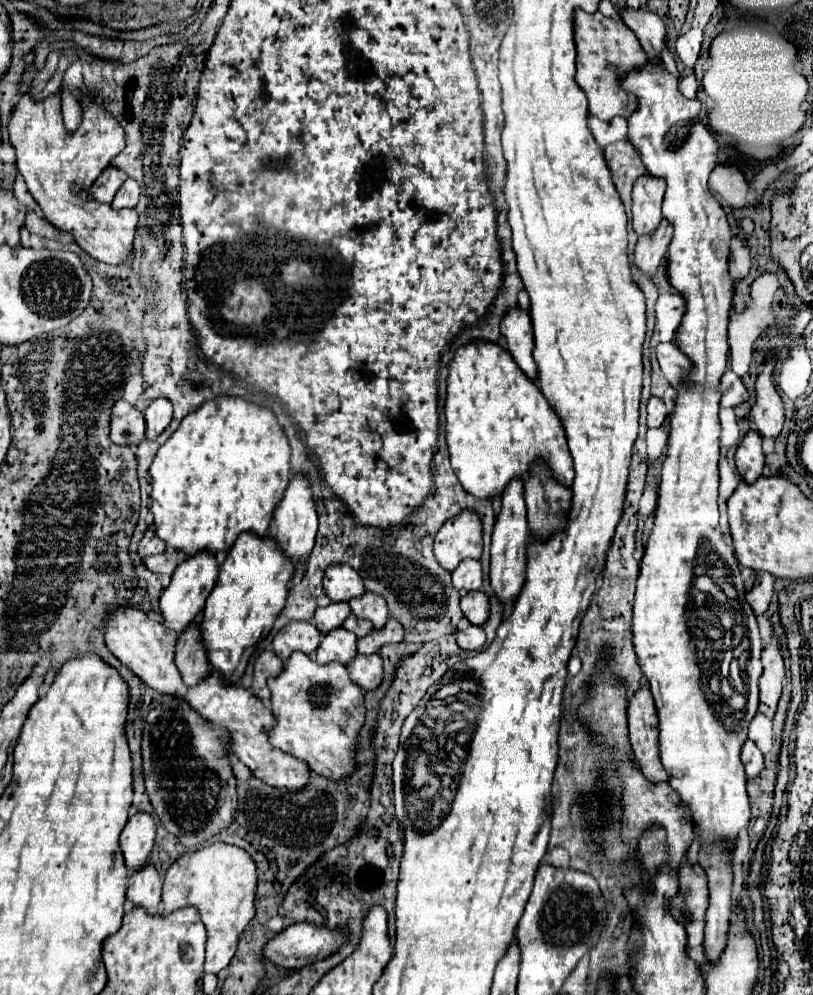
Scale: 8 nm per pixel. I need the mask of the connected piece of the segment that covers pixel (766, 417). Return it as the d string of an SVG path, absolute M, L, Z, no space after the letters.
M766 359L764 371L756 381L756 403L752 407L752 423L762 437L776 439L784 423L784 405L772 381L774 359Z

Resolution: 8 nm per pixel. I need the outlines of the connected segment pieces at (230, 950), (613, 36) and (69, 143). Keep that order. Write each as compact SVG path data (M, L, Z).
M214 843L194 853L184 853L166 873L162 889L160 915L170 915L182 907L196 907L202 923L208 931L206 941L206 973L218 975L232 961L238 937L254 917L254 893L256 893L256 865L252 857L238 847L226 843Z
M580 9L574 13L574 19L576 19L574 41L576 41L576 51L578 51L574 81L586 93L590 113L602 121L610 121L616 115L628 119L636 111L638 99L636 95L624 91L620 81L630 71L640 69L648 61L638 37L622 21L604 17L600 11L594 15L588 15Z
M76 87L68 89L82 97L84 103L82 125L76 133L64 133L58 93L44 101L34 101L28 93L22 95L8 123L10 143L16 149L16 167L50 225L70 233L90 257L120 265L132 253L138 213L136 209L116 211L106 203L98 203L90 197L90 189L98 175L124 149L122 129L118 129L118 121L114 121L114 117L110 117L92 97Z

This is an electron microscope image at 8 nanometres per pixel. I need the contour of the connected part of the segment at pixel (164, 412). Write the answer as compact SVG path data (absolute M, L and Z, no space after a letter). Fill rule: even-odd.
M166 399L152 401L152 405L144 411L146 419L146 439L154 441L172 421L172 409Z

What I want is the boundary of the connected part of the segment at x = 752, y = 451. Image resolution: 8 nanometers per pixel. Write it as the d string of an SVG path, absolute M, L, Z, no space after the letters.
M750 431L744 437L744 441L740 443L740 447L736 449L734 461L736 461L736 469L742 477L742 481L754 483L762 475L762 467L764 467L762 437L758 437L758 433Z

